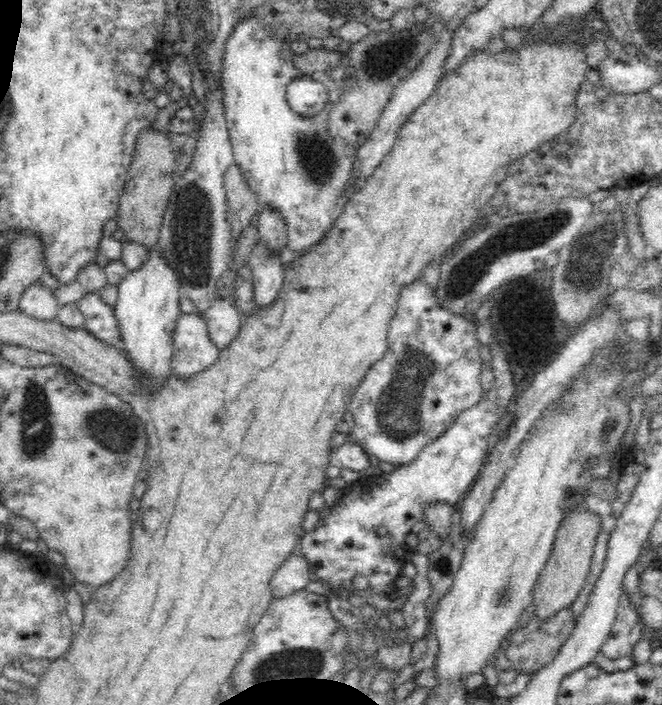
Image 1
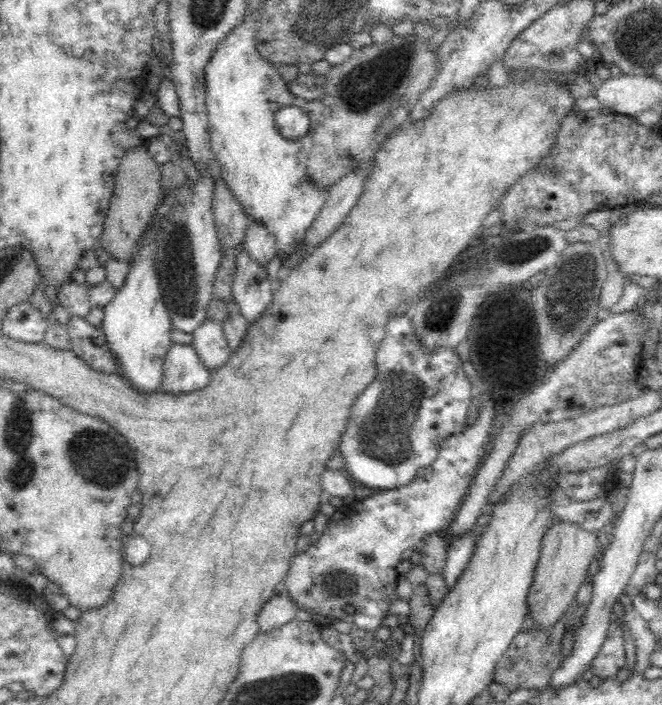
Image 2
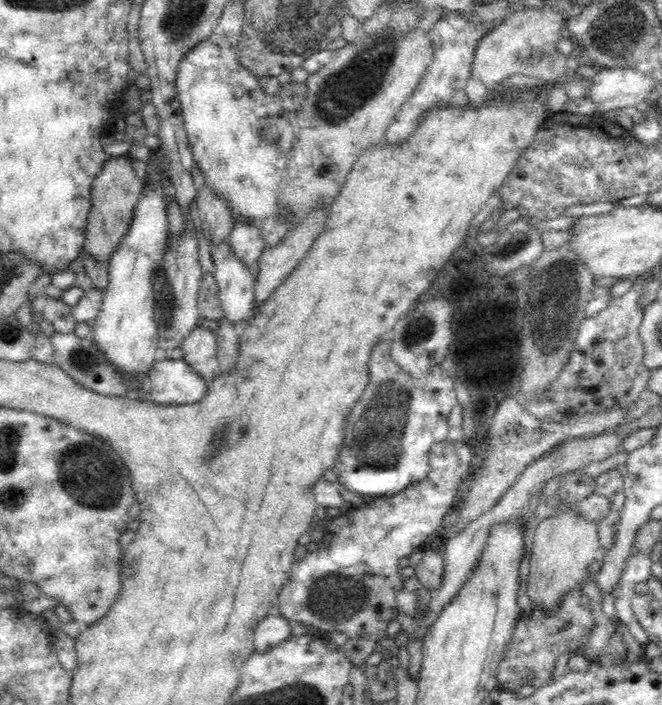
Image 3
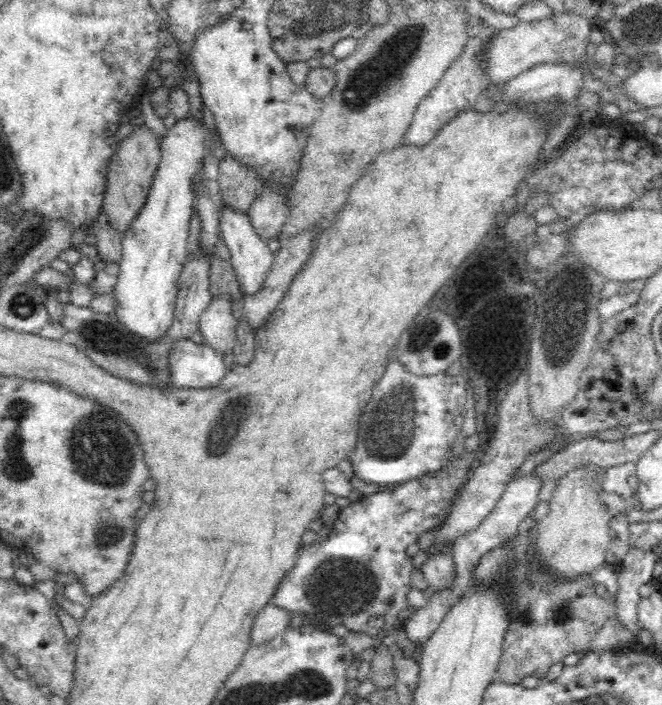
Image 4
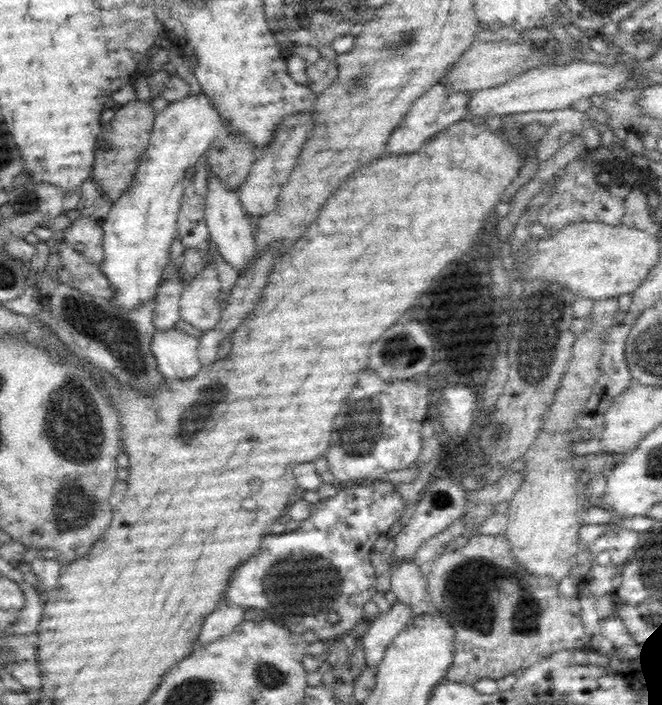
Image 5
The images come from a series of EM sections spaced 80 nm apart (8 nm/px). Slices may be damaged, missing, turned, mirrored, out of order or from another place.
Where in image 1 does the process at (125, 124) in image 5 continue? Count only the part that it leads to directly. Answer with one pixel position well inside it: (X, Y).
(150, 180)

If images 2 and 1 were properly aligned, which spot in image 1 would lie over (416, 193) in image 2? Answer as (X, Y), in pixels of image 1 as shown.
(431, 167)

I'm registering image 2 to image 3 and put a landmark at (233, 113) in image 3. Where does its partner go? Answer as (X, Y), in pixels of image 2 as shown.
(256, 99)

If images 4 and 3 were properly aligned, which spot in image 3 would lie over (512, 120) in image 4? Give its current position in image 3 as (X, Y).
(489, 124)

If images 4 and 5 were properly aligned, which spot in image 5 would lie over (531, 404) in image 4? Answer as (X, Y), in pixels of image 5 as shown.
(504, 413)

